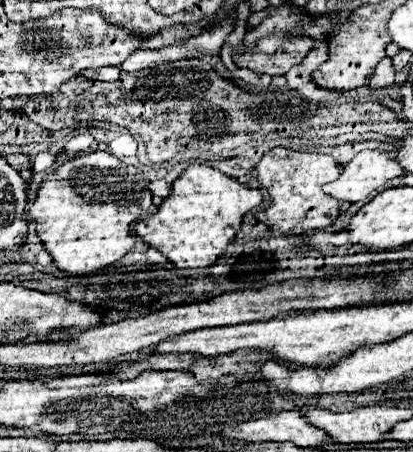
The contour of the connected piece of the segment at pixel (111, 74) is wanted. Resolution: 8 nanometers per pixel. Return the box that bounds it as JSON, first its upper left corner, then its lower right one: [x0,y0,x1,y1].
[82,66,120,82]

